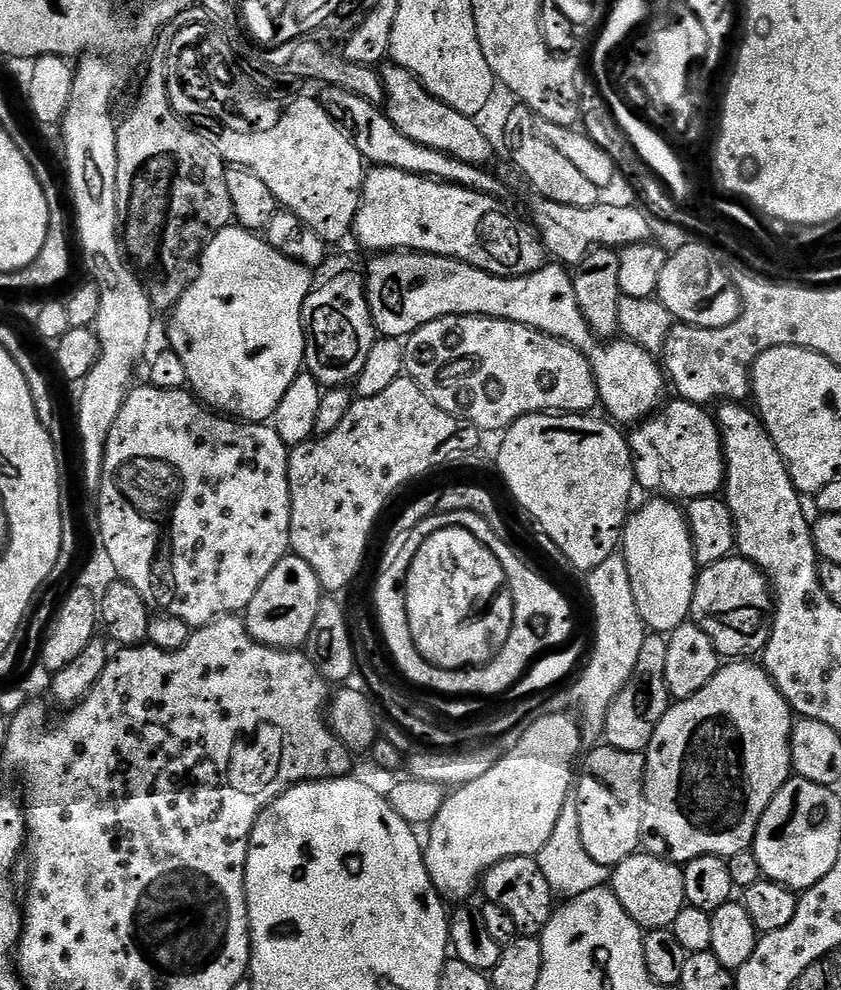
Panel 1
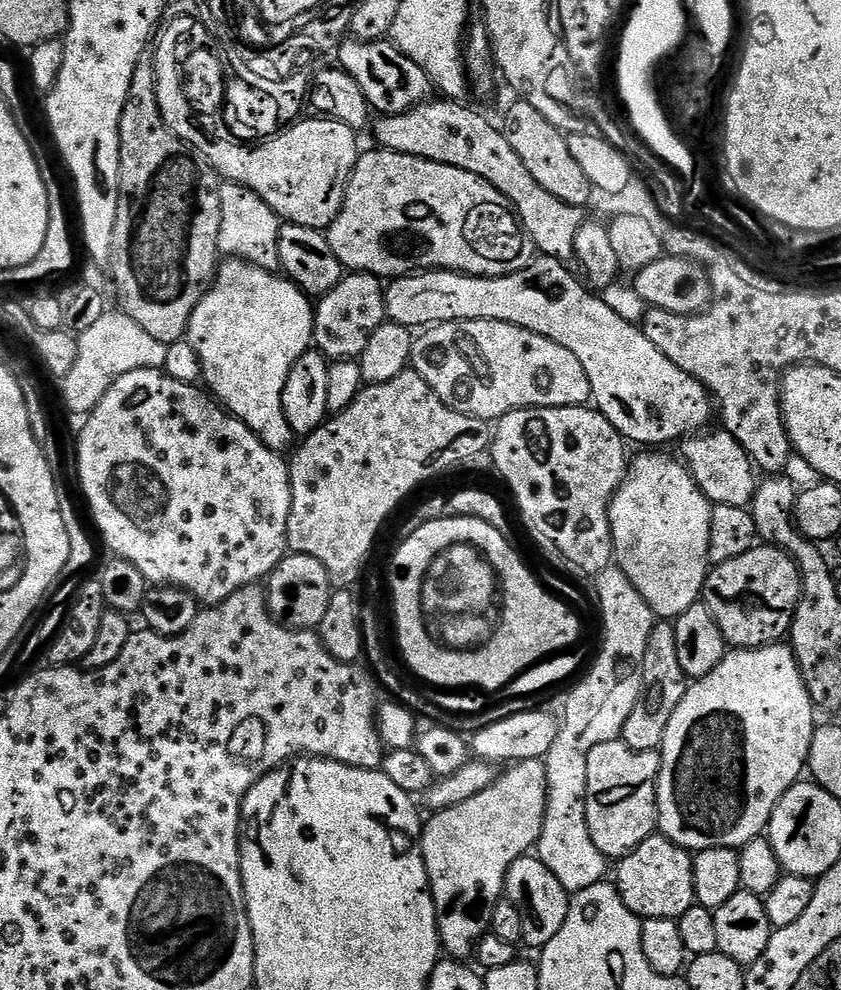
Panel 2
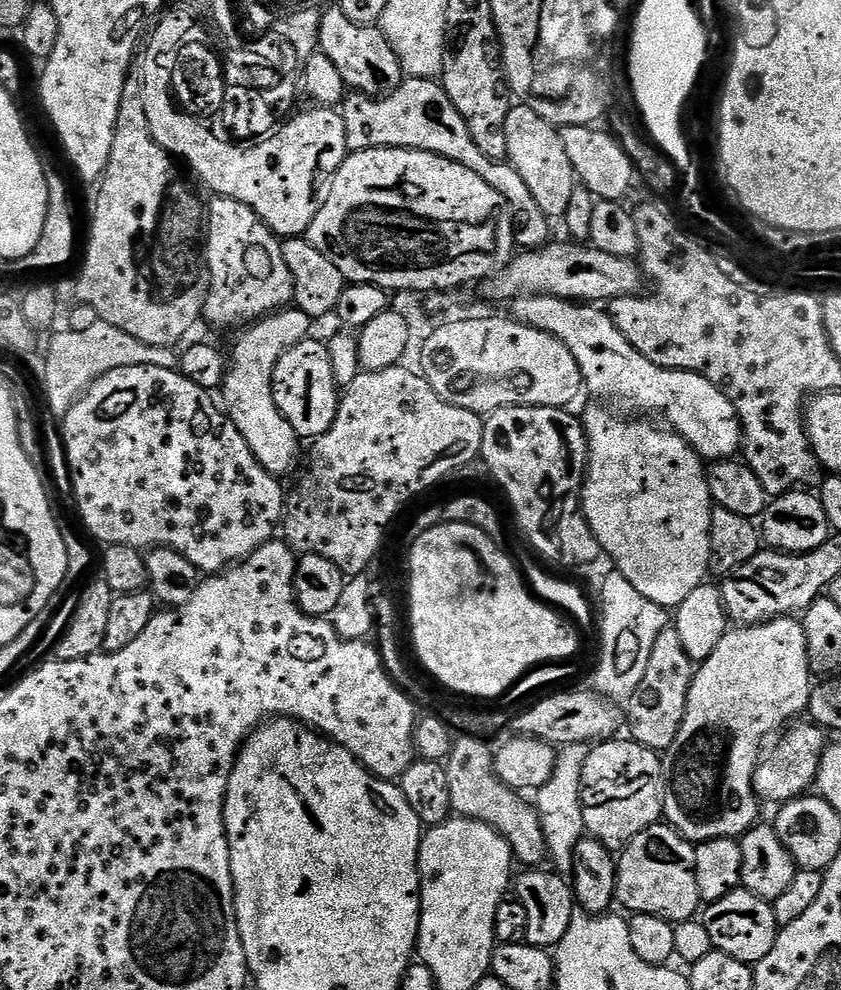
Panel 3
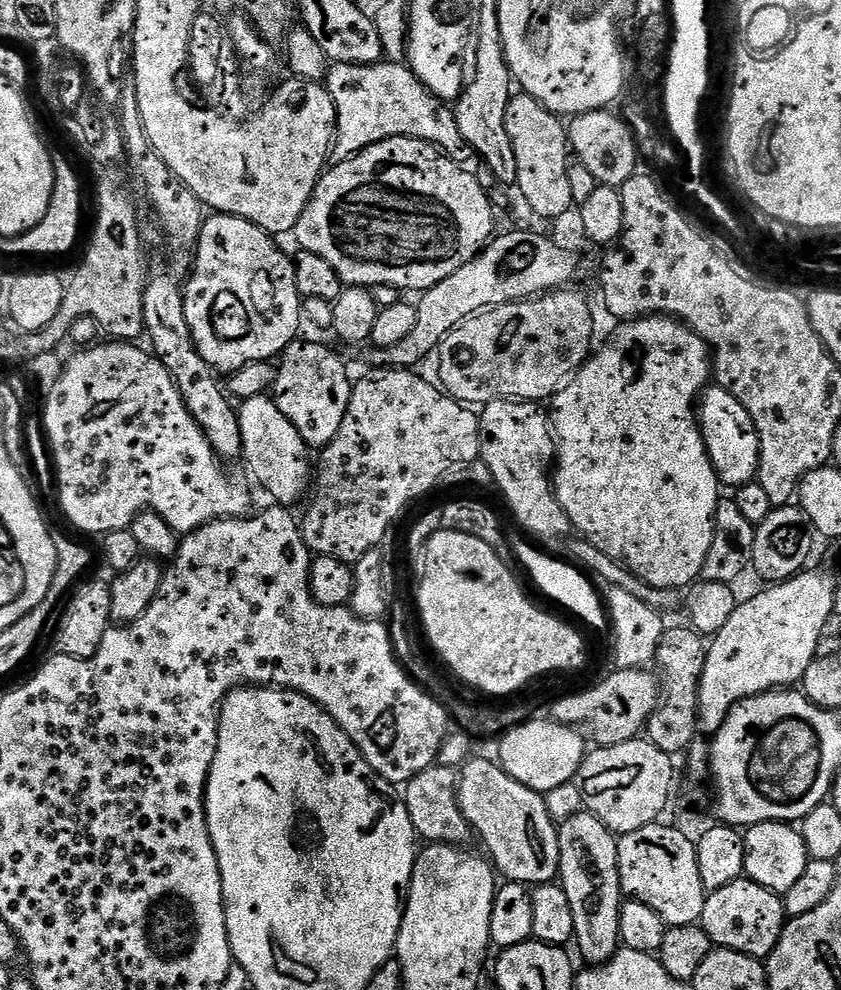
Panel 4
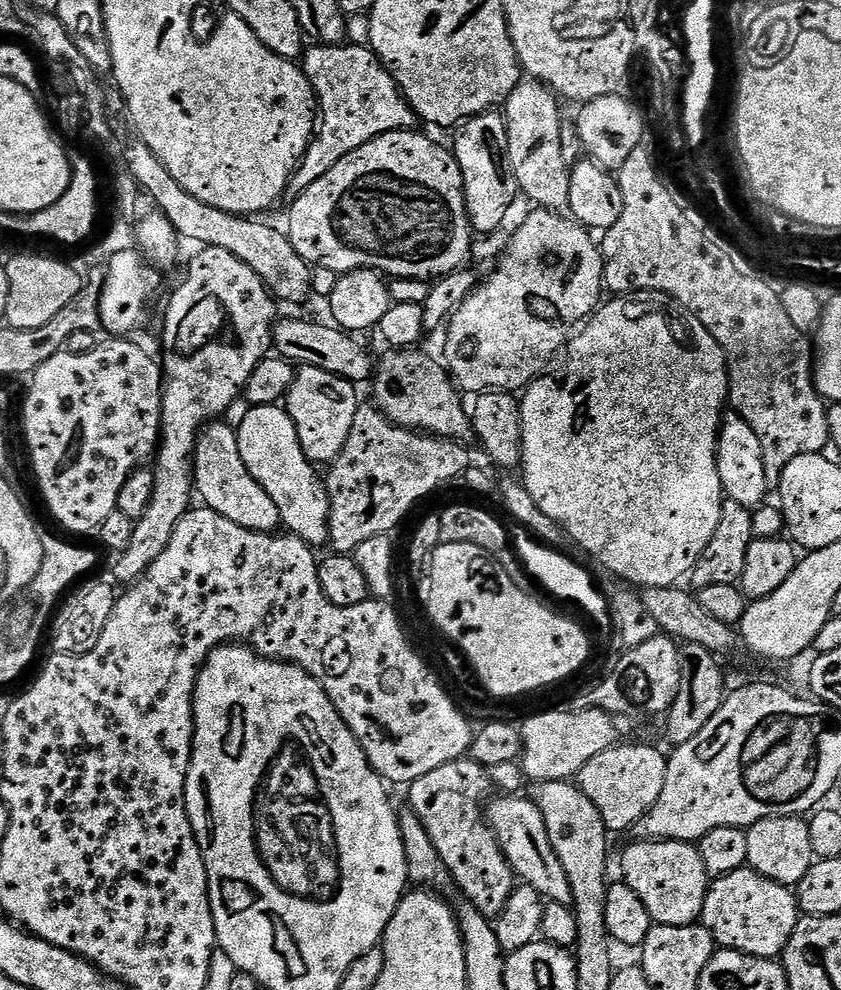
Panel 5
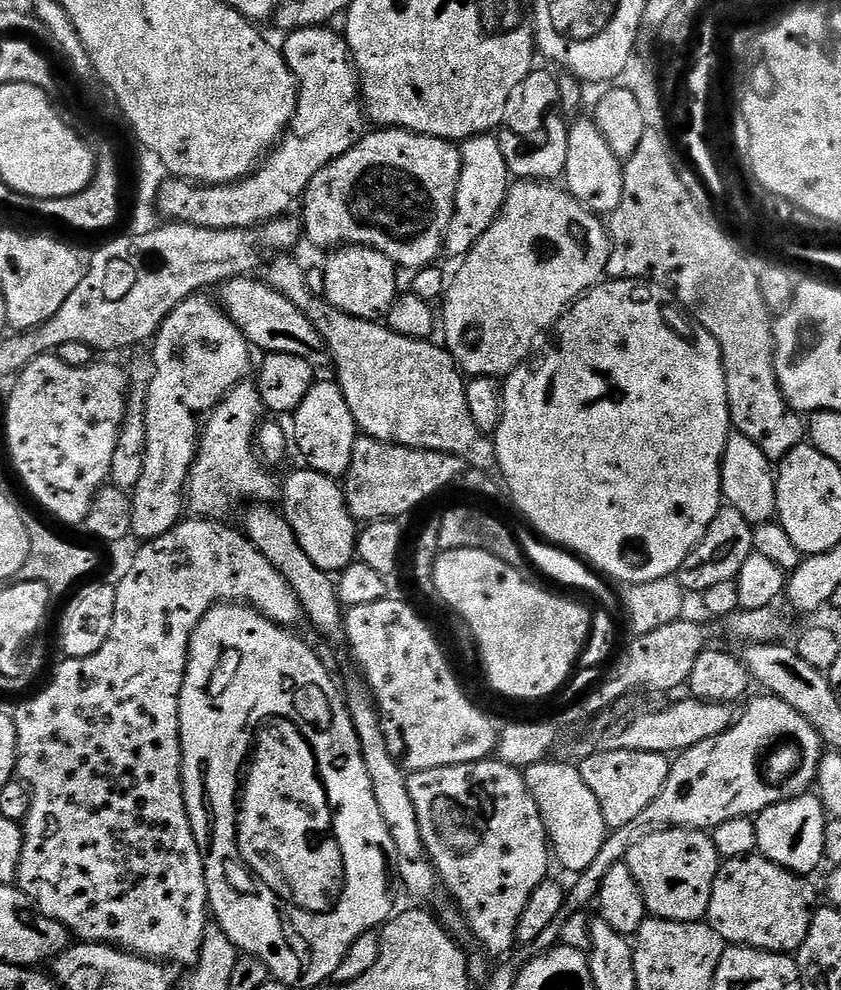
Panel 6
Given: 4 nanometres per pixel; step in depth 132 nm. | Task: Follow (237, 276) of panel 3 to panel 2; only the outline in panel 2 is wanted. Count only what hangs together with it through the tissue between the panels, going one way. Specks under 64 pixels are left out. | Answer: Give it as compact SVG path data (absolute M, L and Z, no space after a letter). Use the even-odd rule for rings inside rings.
M221 183L218 202L222 206L222 230L218 230L218 246L225 257L245 264L256 264L259 268L279 269L278 230L281 219L254 190L241 184Z

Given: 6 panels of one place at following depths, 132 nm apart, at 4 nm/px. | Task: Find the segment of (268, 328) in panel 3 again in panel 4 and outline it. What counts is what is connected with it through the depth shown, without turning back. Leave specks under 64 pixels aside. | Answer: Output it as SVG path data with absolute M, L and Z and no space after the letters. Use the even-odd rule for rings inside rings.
M268 394L243 401L239 405L238 415L244 447L242 460L243 463L248 463L253 478L276 499L273 501L277 505L293 506L300 499L303 501L314 476L314 460L313 457L308 457L309 446L302 434L294 430L290 418L278 410L276 401Z

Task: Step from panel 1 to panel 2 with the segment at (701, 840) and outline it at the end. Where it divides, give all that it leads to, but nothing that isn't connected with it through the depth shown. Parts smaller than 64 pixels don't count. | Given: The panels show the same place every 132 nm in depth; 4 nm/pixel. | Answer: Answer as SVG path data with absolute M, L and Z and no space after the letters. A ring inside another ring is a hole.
M777 642L761 648L737 648L725 651L722 662L718 662L718 666L710 670L710 674L689 683L682 702L678 702L678 710L670 714L670 726L666 726L666 734L658 749L660 769L656 779L656 826L659 835L665 836L670 842L674 842L682 849L691 850L693 853L707 848L739 850L746 842L763 837L772 817L772 811L776 809L780 799L803 777L800 775L805 775L810 746L818 727L816 715L818 715L817 709L804 685L796 656L787 643Z

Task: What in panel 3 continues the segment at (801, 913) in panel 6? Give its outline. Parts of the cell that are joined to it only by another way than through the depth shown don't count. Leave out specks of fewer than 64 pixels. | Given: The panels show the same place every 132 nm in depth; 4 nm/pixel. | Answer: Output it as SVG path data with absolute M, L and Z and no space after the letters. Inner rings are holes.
M737 890L707 905L702 912L702 922L710 933L710 942L715 951L730 954L730 958L738 958L738 962L749 966L755 966L762 958L766 958L766 954L770 954L776 945L778 925L772 905L753 892Z

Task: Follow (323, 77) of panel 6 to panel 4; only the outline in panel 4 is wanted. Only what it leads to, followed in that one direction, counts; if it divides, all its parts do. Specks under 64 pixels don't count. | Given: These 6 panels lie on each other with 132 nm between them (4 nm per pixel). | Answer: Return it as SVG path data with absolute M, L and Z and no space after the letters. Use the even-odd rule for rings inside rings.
M381 62L378 64L332 64L328 69L326 87L336 107L336 139L330 153L332 164L346 162L351 156L357 156L362 150L374 146L383 140L395 136L405 136L415 140L425 140L440 149L468 171L476 174L481 171L482 161L475 155L462 138L462 130L458 130L456 113L445 101L440 100L412 72L404 62Z

